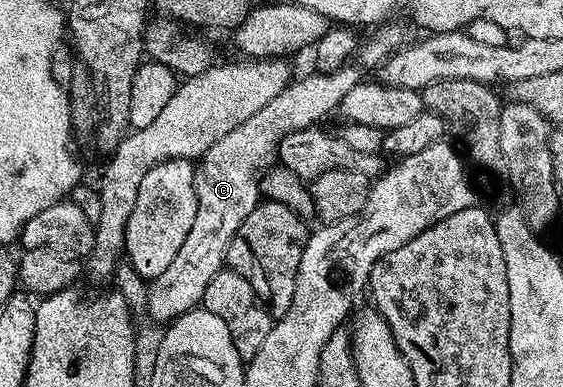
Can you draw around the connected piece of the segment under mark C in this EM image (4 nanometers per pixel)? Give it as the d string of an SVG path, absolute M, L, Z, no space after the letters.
M394 24L379 25L374 32L378 34L372 35L367 42L365 39L359 45L356 55L357 64L341 66L336 68L336 72L328 72L327 74L309 72L310 74L304 75L299 82L298 79L291 80L284 88L284 92L280 92L280 96L276 96L276 100L264 104L264 108L260 108L260 112L248 116L248 120L244 120L244 124L236 124L236 128L232 128L232 132L220 136L220 140L216 140L216 144L212 144L212 148L208 148L208 152L202 154L194 172L196 220L192 220L192 229L188 231L188 236L184 236L184 244L180 244L180 252L176 252L172 264L168 264L168 268L164 268L164 272L160 272L160 276L149 283L150 291L146 294L146 306L150 309L150 314L156 321L162 322L161 324L169 323L181 314L186 314L189 310L195 309L201 303L204 288L208 288L212 276L216 276L216 272L220 272L226 266L228 244L232 244L232 240L239 237L244 220L258 207L260 183L267 169L278 162L278 145L281 144L282 138L297 130L317 127L321 123L318 122L321 118L326 117L332 110L337 111L341 107L344 96L348 96L348 92L352 92L352 88L356 88L356 84L364 81L364 74L358 67L359 64L377 68L395 50L399 49L400 42L397 42L394 38L400 37L402 30L398 26L390 25Z

